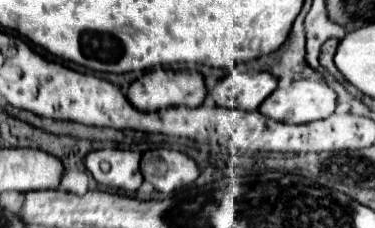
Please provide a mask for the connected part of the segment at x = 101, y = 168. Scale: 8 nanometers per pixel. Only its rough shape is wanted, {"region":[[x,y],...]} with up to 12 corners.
{"region":[[101,149],[85,157],[99,185],[133,193],[141,155]]}

